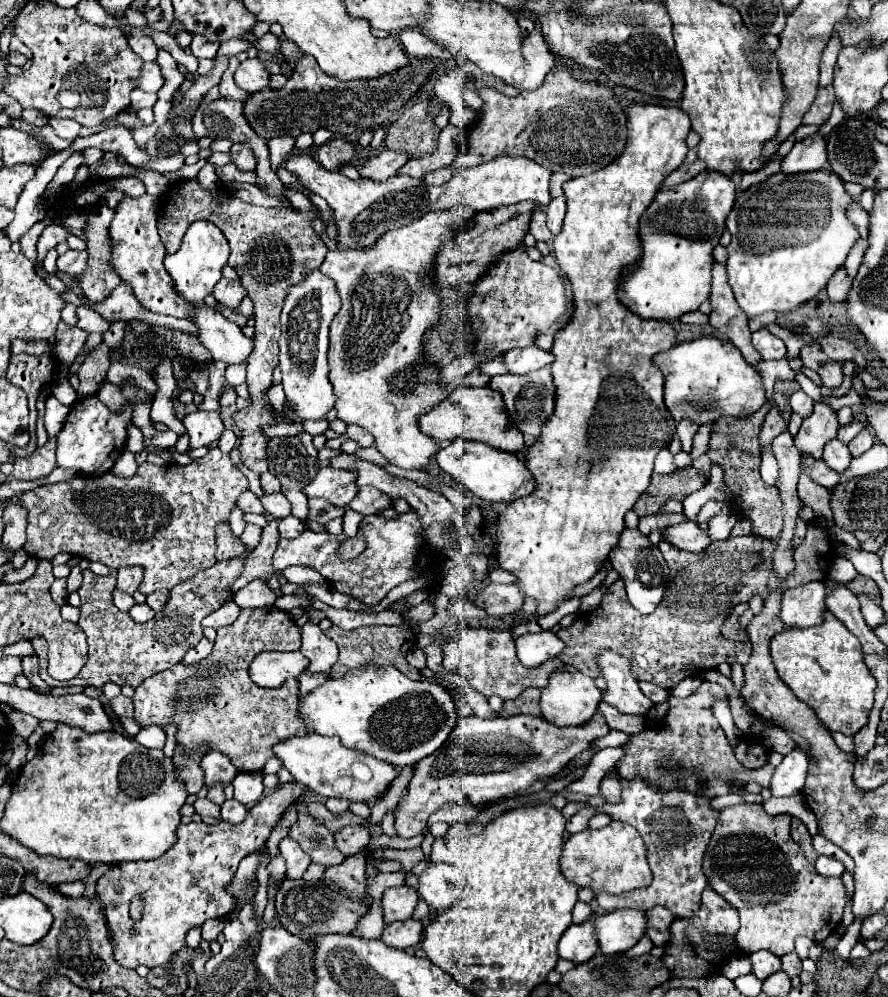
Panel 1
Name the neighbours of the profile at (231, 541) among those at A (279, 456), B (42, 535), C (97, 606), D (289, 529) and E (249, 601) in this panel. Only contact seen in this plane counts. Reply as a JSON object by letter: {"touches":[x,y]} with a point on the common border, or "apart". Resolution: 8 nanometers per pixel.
{"A":"apart","B":{"touches":[215,539]},"C":{"touches":[230,557]},"D":"apart","E":"apart"}

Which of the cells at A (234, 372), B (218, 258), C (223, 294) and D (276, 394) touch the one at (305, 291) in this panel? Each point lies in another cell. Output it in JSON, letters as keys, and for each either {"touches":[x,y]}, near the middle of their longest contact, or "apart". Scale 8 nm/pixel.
{"A":"apart","B":"apart","C":"apart","D":{"touches":[284,392]}}

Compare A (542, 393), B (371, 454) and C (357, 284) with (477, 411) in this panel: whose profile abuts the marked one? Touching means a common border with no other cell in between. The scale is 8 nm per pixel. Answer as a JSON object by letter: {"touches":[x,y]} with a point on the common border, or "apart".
{"A":{"touches":[507,410]},"B":"apart","C":{"touches":[426,413]}}

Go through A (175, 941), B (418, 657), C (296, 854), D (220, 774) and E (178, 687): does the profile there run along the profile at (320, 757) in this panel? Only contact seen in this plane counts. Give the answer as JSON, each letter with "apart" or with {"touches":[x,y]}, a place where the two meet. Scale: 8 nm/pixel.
{"A":{"touches":[301,784]},"B":"apart","C":"apart","D":"apart","E":{"touches":[284,740]}}

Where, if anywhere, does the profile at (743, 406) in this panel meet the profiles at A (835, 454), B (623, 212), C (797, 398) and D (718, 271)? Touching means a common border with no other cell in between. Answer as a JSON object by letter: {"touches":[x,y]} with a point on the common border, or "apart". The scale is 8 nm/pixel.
{"A":"apart","B":{"touches":[664,379]},"C":"apart","D":{"touches":[741,353]}}

